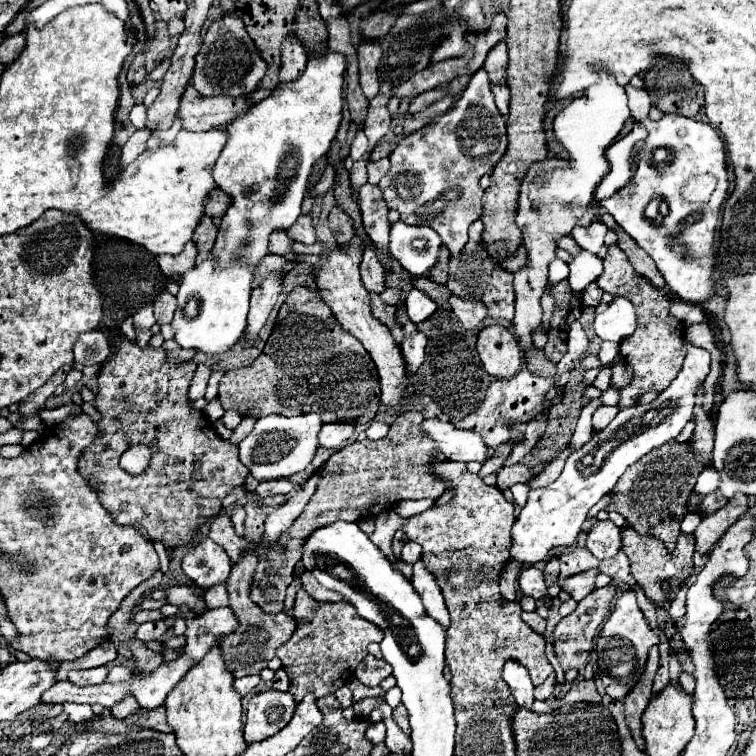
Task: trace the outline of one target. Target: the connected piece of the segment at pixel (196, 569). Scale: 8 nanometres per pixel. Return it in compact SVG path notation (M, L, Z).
M197 533L199 541L191 543L187 553L183 555L181 567L189 579L195 579L195 583L203 589L209 589L217 583L227 585L229 573L231 573L231 557L225 553L221 545L211 541L205 533Z

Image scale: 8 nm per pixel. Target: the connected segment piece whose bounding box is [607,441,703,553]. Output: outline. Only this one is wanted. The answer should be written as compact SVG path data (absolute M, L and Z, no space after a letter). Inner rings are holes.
M671 441L671 443L663 445L663 449L655 449L655 451L647 453L645 457L641 457L635 465L631 465L623 473L623 477L615 485L615 491L613 491L615 497L613 497L613 503L607 507L607 511L619 511L627 519L627 525L631 525L639 533L655 535L657 539L661 539L665 543L667 551L671 553L675 549L679 525L687 513L687 499L693 493L693 487L695 487L695 481L697 481L697 475L701 469L703 469L703 465L699 465L699 461L695 461L691 457L691 447L687 443Z

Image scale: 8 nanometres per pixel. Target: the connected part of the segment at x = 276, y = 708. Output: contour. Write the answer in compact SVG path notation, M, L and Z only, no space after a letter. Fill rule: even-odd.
M263 691L249 699L247 705L247 723L245 723L245 741L255 743L275 735L283 729L293 713L295 713L295 699L291 693L283 691Z

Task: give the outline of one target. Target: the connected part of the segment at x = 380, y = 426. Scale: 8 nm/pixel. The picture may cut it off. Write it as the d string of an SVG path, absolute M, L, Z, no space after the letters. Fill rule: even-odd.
M373 421L369 427L367 427L367 437L369 439L381 439L381 437L385 437L387 435L387 431L389 431L389 425L385 425L385 423L379 423L379 421Z

